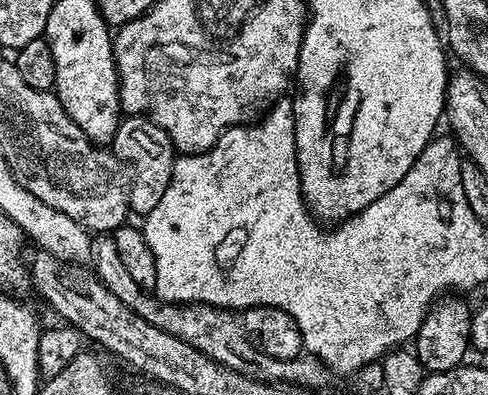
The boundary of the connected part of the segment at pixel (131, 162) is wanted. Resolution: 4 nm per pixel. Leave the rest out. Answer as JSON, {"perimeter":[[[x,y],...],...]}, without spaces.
{"perimeter":[[[124,115],[119,121],[119,128],[111,140],[110,147],[116,156],[129,169],[133,179],[129,184],[127,203],[132,213],[146,214],[161,202],[165,186],[171,181],[171,171],[177,159],[177,153],[171,146],[171,139],[161,126],[157,126],[148,116]]]}

